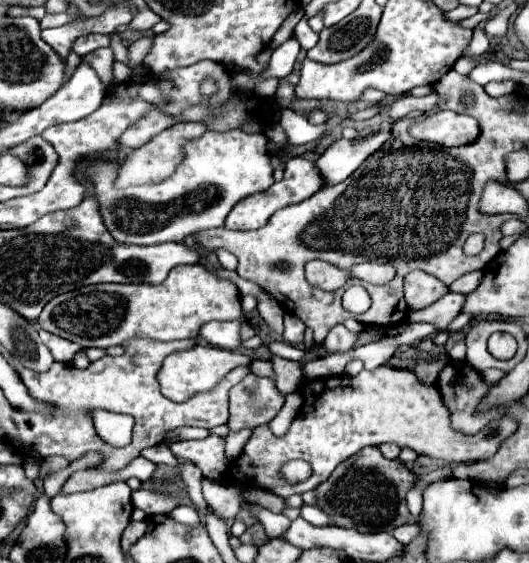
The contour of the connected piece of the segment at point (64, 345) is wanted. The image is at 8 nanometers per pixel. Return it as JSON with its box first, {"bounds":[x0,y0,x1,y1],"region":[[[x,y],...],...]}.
{"bounds":[39,330,81,362],"region":[[[39,330],[39,336],[41,336],[43,344],[51,350],[51,354],[53,354],[53,358],[57,362],[71,362],[73,356],[81,350],[79,344],[73,344],[69,340],[63,340],[59,336],[53,336],[53,334],[45,332],[45,330]]]}

